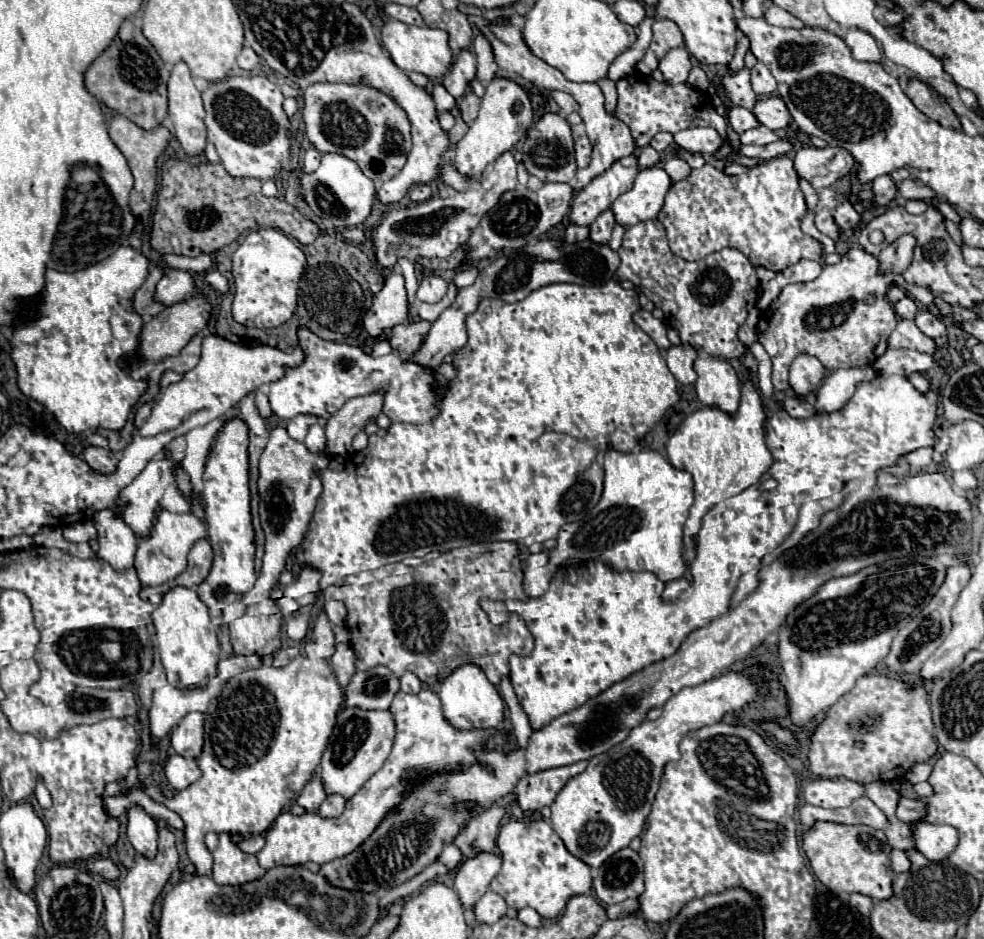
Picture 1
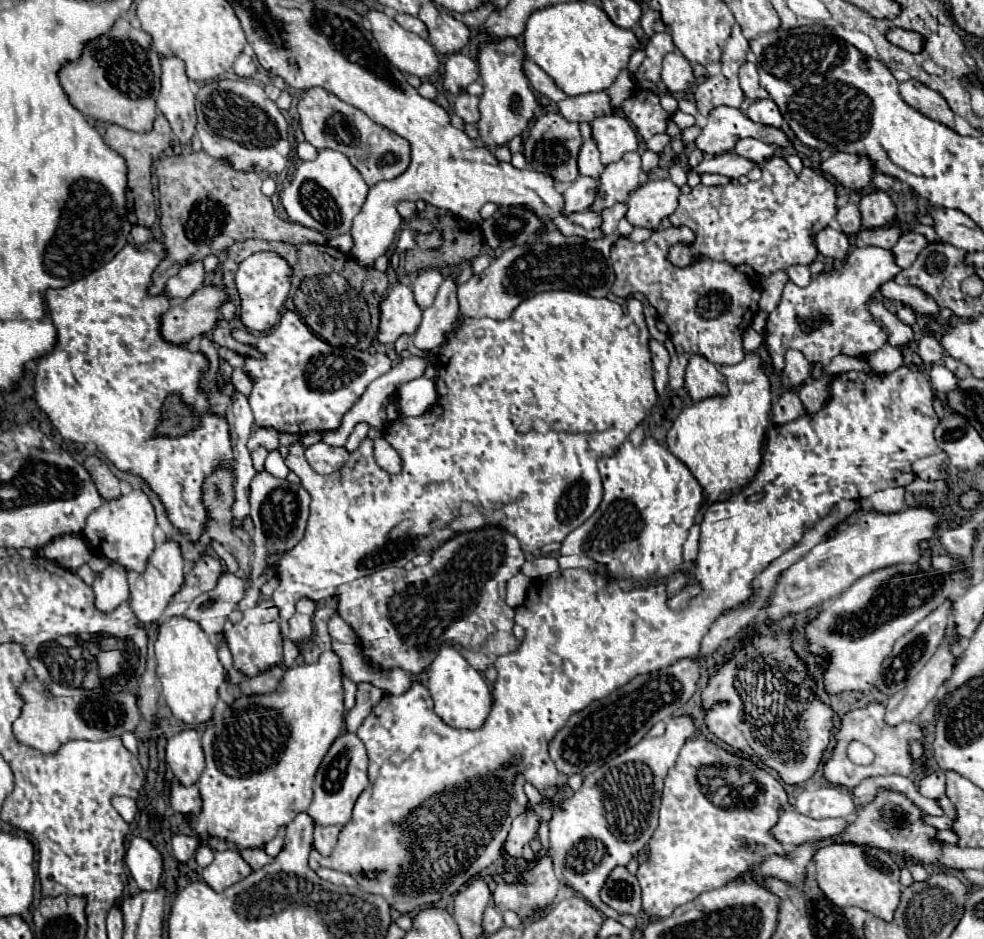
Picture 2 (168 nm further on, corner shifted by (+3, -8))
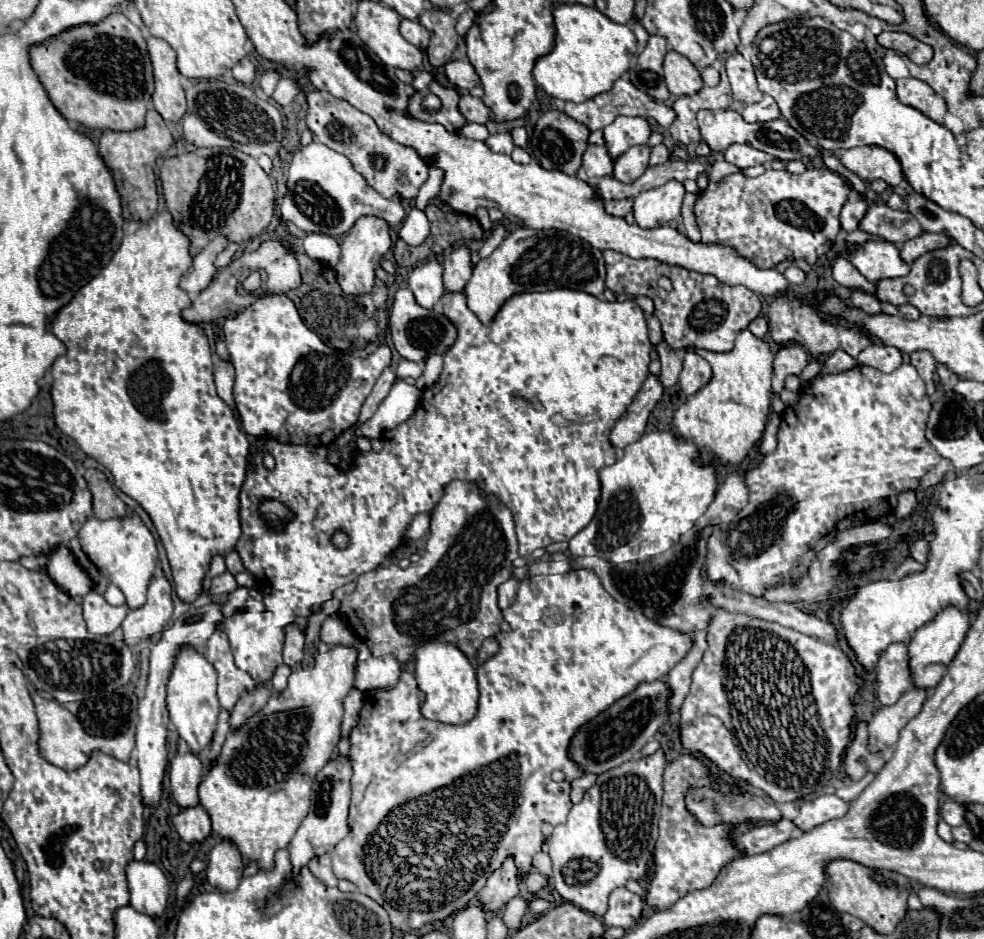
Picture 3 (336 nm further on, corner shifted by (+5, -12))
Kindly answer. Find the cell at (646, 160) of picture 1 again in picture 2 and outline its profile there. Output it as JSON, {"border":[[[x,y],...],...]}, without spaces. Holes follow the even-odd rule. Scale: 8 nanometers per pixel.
{"border":[[[646,150],[644,154],[642,154],[642,170],[648,174],[648,172],[652,172],[656,166],[658,166],[658,160],[660,160],[660,156],[656,154],[656,152],[652,152],[652,150]]]}

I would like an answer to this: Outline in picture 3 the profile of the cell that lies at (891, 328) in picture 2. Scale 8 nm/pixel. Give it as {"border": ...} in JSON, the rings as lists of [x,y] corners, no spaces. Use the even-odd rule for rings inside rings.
{"border":[[[856,290],[854,294],[852,294],[852,304],[856,306],[856,308],[860,308],[862,312],[866,312],[866,314],[882,314],[882,308],[880,308],[880,300],[876,298],[876,296],[872,296],[872,294],[866,294],[866,292],[860,292],[860,290]]]}

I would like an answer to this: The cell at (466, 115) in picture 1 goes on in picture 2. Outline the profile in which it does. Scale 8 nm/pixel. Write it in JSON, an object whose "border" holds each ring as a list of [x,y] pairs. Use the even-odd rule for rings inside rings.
{"border":[[[462,92],[456,96],[454,102],[456,114],[466,122],[466,124],[478,124],[480,112],[478,112],[478,96],[470,96],[468,92]]]}

